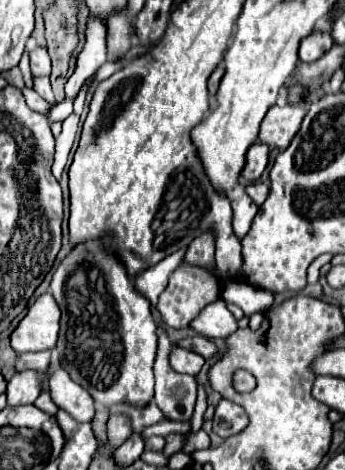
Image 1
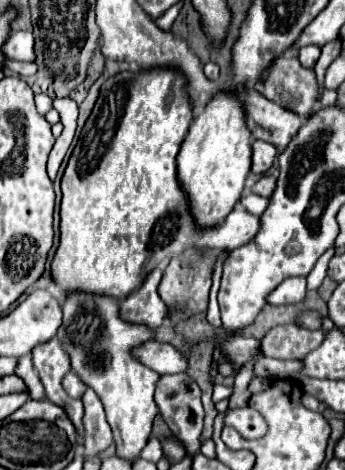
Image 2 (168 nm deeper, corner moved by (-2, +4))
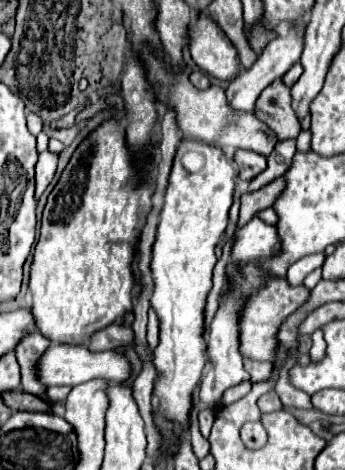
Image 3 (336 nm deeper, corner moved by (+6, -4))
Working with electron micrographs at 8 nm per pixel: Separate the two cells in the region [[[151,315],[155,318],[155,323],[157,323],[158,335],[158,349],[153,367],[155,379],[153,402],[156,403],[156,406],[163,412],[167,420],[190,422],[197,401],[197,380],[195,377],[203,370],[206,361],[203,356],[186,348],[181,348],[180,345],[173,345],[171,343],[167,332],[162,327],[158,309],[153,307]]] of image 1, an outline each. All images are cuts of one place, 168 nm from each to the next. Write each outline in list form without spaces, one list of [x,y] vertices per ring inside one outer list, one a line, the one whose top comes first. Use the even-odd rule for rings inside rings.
[[[153,307],[151,315],[157,323],[158,335],[158,349],[153,367],[155,379],[153,402],[167,420],[190,422],[197,401],[197,380],[195,376],[179,374],[170,368],[169,355],[173,344],[162,327],[158,309]]]
[[[173,345],[169,355],[170,368],[189,376],[198,376],[205,366],[203,356],[192,352],[186,348],[181,348],[180,345]]]

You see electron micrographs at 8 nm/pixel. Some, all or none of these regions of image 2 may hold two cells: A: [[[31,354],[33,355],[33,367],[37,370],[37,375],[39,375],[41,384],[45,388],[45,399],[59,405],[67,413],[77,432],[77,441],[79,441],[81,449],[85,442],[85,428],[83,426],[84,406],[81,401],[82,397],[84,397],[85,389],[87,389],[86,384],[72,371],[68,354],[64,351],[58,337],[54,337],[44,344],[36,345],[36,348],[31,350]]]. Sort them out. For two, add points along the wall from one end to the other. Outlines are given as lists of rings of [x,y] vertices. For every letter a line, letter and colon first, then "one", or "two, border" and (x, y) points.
A: two, border (71, 369), (62, 377), (60, 383), (71, 397), (81, 400)

